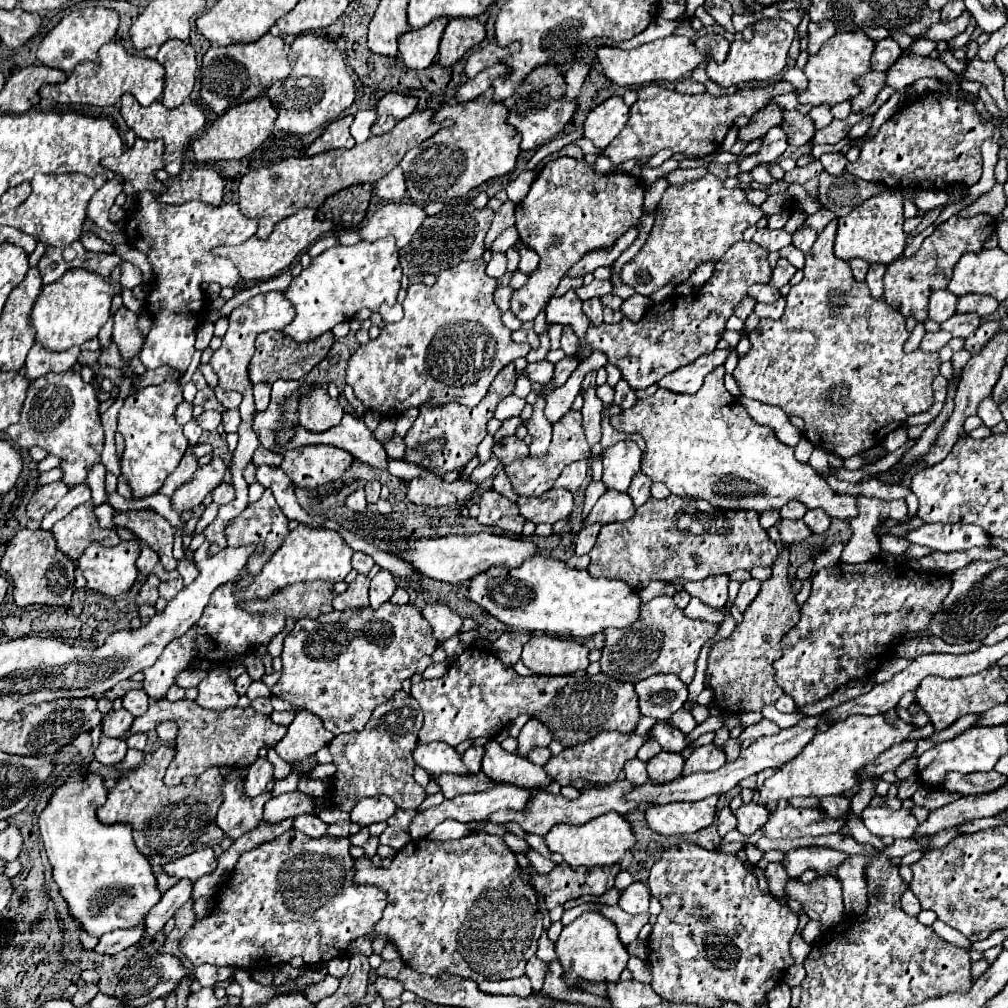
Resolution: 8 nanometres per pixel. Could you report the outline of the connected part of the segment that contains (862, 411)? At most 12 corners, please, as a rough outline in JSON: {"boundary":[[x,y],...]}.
{"boundary":[[806,253],[732,371],[840,459],[932,407],[938,353]]}

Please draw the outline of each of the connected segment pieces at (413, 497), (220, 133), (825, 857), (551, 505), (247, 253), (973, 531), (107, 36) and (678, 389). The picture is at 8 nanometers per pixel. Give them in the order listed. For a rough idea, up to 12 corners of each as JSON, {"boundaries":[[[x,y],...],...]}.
{"boundaries":[[[422,473],[406,483],[406,499],[444,507],[466,501],[478,483]],[[266,95],[230,107],[192,143],[198,161],[242,159],[272,131]],[[800,847],[786,855],[786,871],[800,877],[814,869],[836,875],[848,853],[826,847]],[[550,489],[518,497],[532,523],[554,525],[572,513],[572,493]],[[300,209],[268,239],[250,237],[214,253],[244,281],[266,281],[334,229]],[[922,523],[904,535],[932,551],[990,547],[976,525]],[[88,7],[66,15],[42,41],[42,65],[74,71],[98,61],[118,13]],[[716,349],[662,377],[658,387],[696,393],[704,377],[724,365],[728,351]]]}

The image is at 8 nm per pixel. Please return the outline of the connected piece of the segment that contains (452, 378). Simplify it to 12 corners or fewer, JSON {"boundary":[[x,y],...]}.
{"boundary":[[482,259],[410,285],[356,349],[368,411],[474,407],[514,343]]}

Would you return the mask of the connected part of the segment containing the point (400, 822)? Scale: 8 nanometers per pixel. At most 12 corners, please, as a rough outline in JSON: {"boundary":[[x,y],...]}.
{"boundary":[[396,809],[386,821],[392,827],[408,829],[416,811]]}

